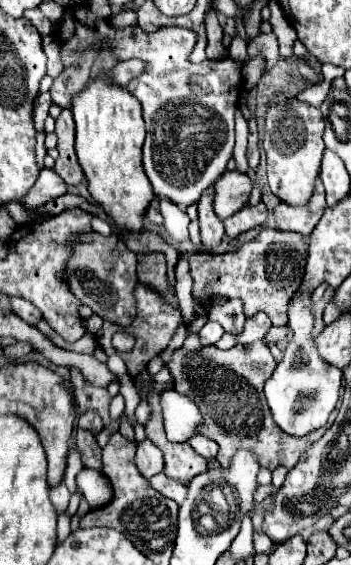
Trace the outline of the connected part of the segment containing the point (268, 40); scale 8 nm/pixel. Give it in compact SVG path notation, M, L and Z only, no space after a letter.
M271 32L269 35L259 33L251 43L249 43L249 59L255 55L263 55L267 61L267 69L273 67L279 59L279 47L277 47L277 35Z

